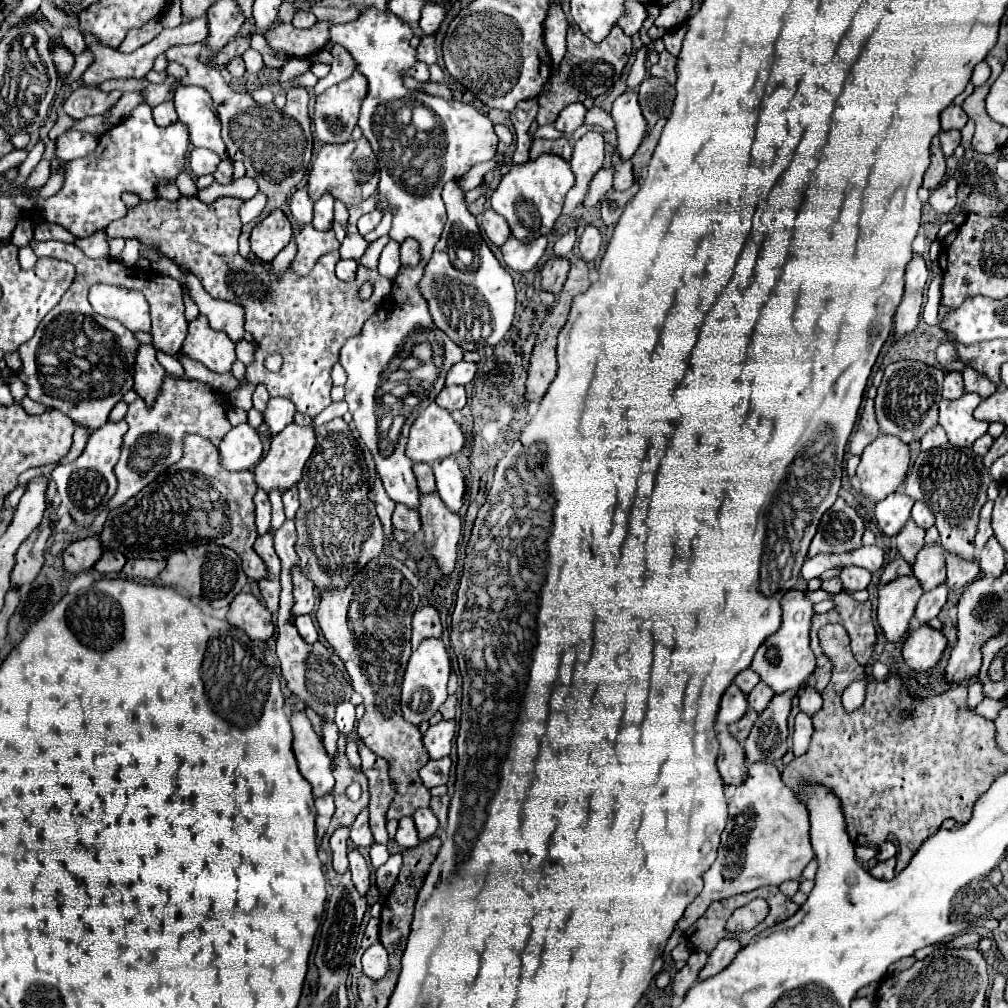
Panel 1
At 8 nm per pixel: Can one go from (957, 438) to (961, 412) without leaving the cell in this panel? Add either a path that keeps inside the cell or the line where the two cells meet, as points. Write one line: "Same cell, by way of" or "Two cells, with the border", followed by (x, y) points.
Same cell, by way of (956, 426)

